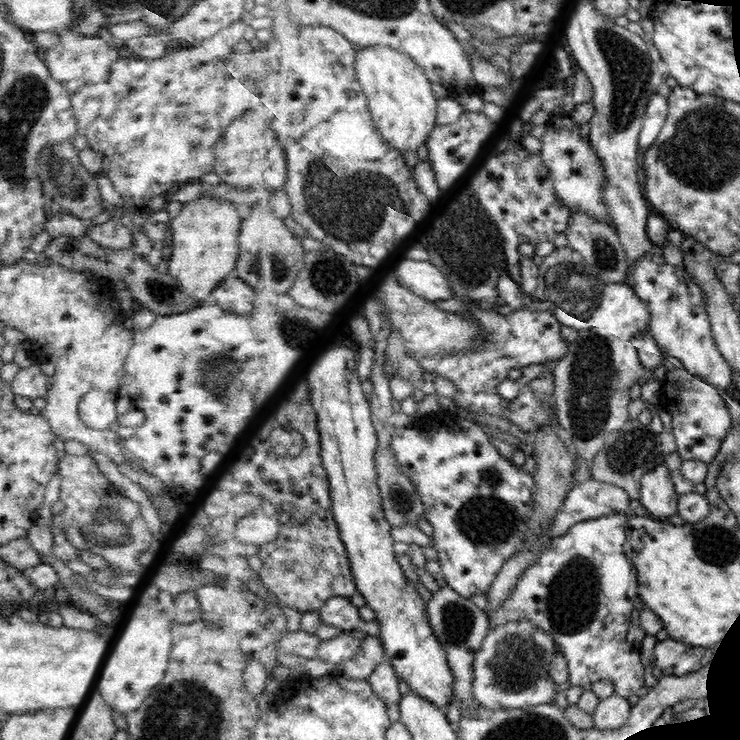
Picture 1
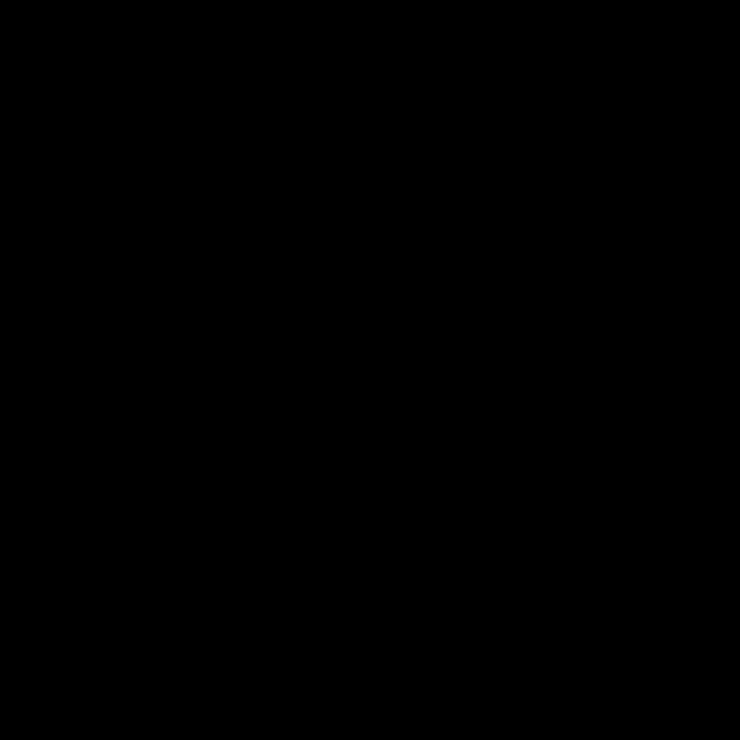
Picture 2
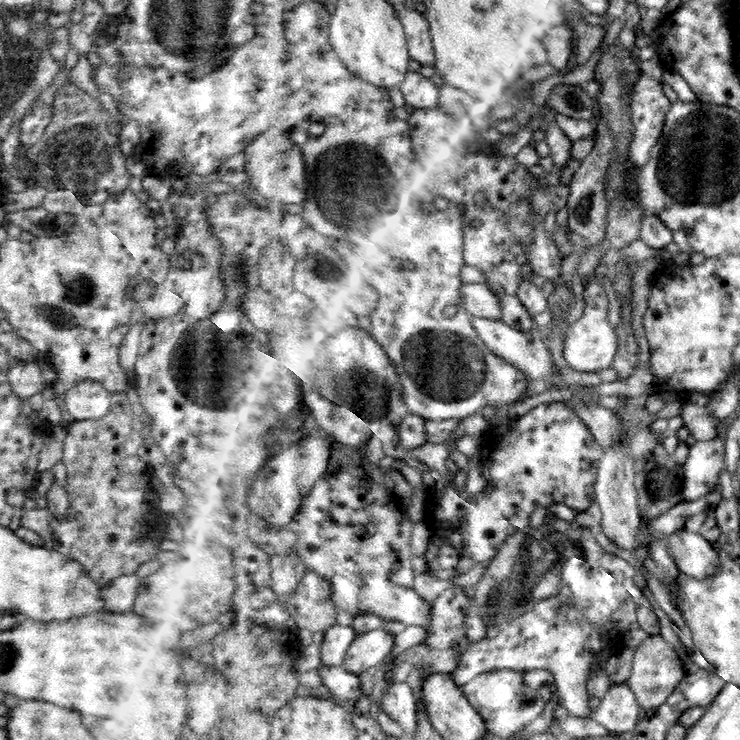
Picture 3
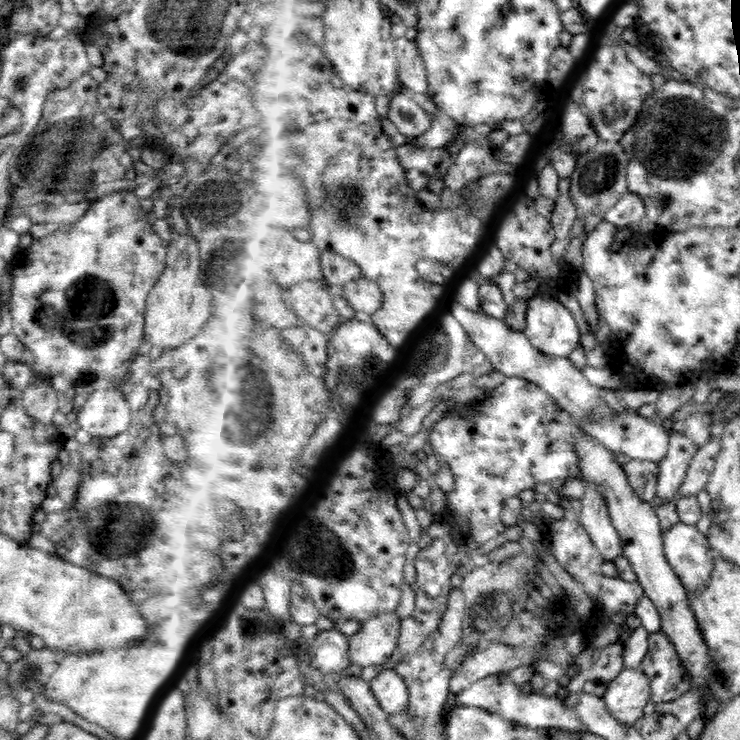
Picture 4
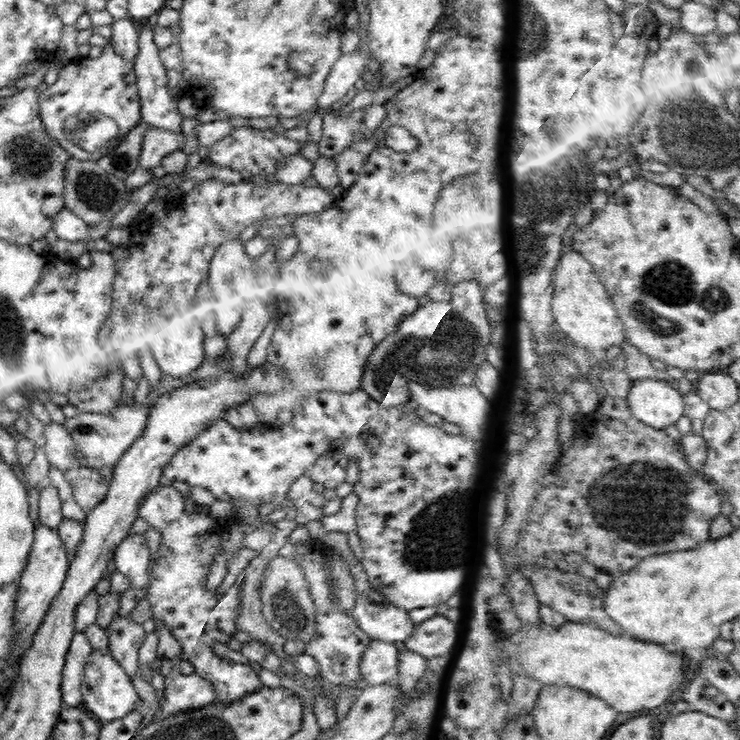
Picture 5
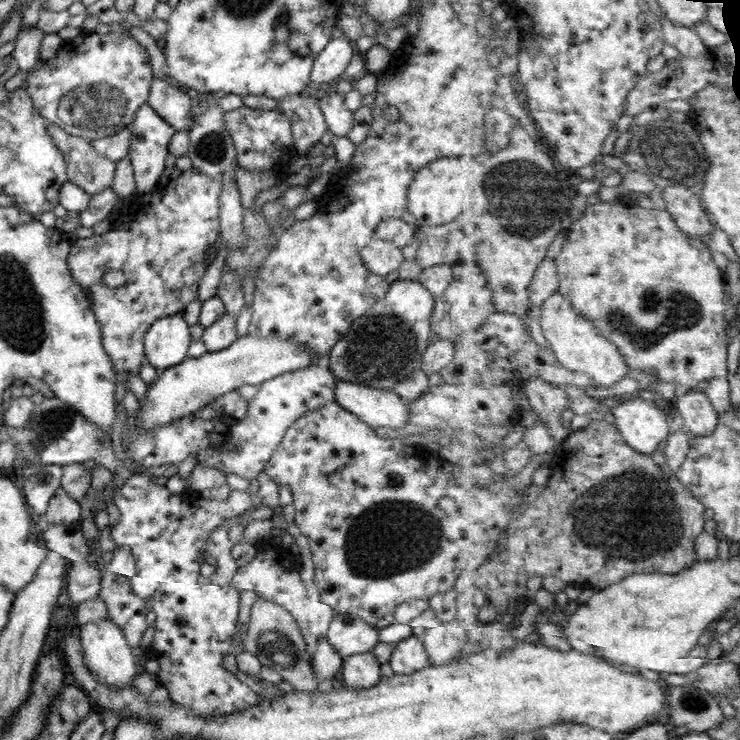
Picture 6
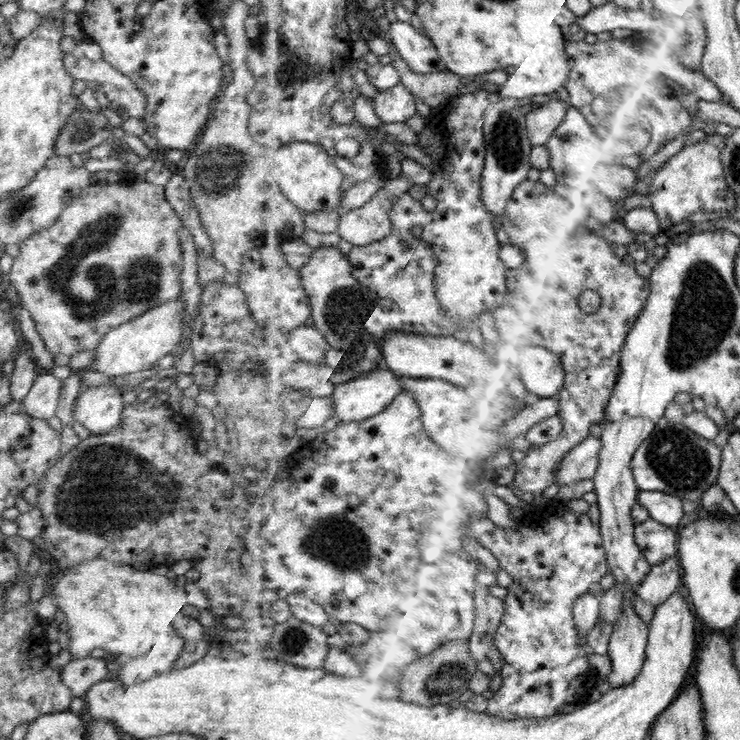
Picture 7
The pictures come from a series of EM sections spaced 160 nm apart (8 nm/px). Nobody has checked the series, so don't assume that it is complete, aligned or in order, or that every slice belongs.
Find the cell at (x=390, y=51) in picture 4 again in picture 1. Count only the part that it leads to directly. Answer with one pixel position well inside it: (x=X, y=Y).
(x=403, y=108)

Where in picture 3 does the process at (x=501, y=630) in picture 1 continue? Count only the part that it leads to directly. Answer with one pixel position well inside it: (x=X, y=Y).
(x=508, y=706)

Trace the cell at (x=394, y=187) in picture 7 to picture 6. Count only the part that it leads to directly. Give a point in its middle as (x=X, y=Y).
(x=379, y=257)

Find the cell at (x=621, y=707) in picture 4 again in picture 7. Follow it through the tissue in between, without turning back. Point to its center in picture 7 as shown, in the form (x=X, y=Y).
(x=696, y=335)

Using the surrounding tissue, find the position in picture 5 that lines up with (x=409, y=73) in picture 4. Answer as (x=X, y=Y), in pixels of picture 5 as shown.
(x=343, y=74)

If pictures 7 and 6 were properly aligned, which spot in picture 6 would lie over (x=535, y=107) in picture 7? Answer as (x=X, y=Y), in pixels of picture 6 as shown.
(x=188, y=100)

